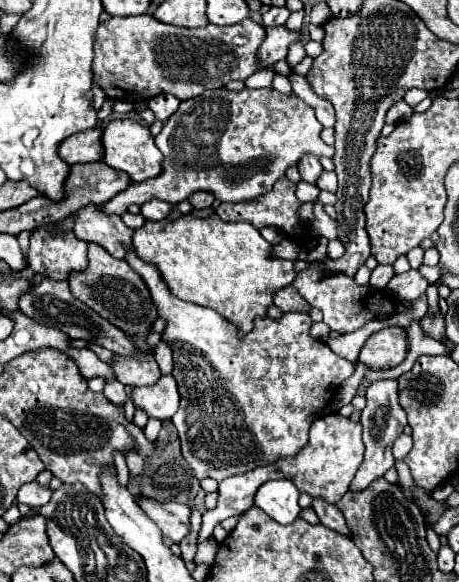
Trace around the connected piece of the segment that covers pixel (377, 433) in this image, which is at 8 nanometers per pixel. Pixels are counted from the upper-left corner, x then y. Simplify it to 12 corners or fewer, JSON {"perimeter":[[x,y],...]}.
{"perimeter":[[397,380],[367,388],[365,458],[351,490],[393,468],[391,444],[407,426]]}

